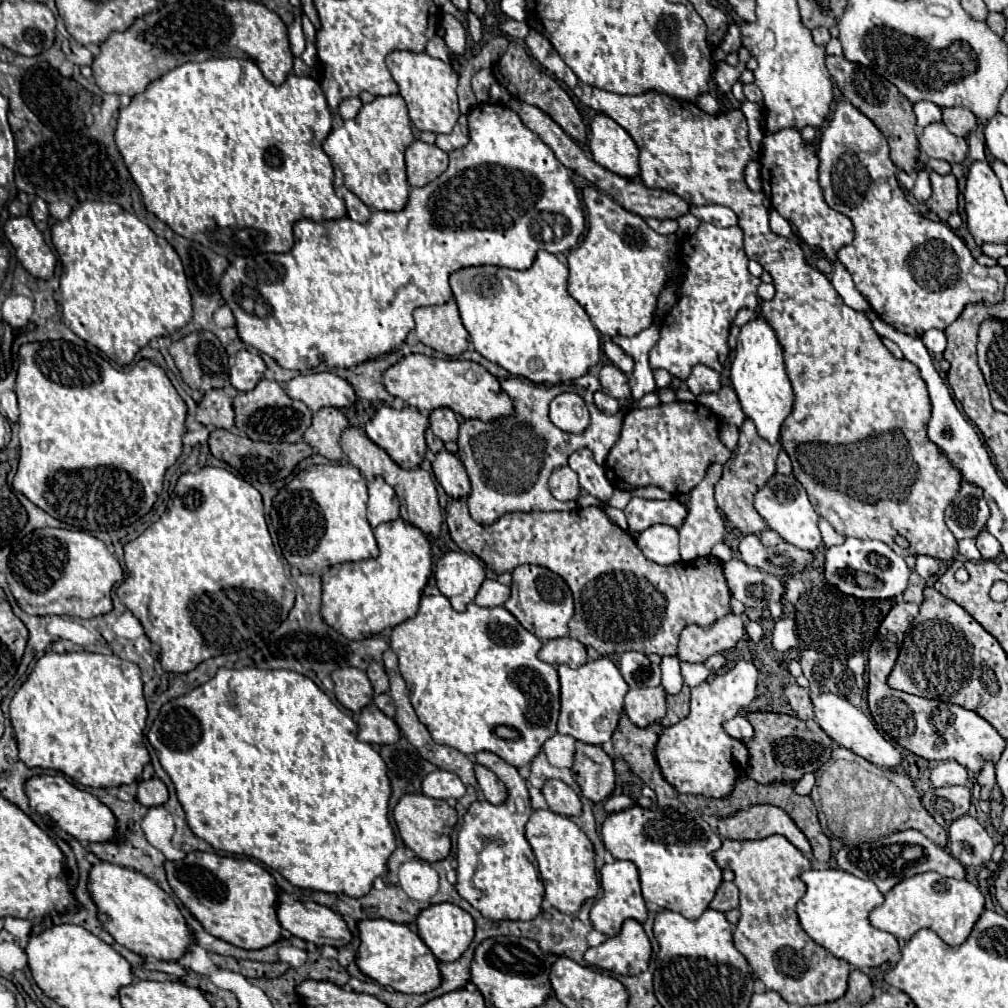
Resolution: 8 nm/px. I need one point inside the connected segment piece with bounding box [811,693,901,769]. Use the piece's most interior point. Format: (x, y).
(847, 726)

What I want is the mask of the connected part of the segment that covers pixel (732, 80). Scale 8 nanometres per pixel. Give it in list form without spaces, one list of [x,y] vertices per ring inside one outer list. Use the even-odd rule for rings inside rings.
[[[717,63],[717,69],[715,69],[715,83],[717,83],[717,91],[719,95],[723,97],[725,93],[731,91],[731,87],[737,83],[739,79],[739,69],[737,67],[731,67],[727,63]]]

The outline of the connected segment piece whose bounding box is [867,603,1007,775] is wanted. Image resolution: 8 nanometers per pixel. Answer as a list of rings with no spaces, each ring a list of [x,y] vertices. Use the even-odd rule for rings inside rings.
[[[897,603],[883,619],[877,639],[869,647],[869,685],[867,685],[869,711],[873,715],[877,729],[889,735],[903,749],[929,761],[955,759],[957,763],[967,767],[967,771],[979,775],[979,771],[987,761],[997,763],[1007,743],[985,719],[981,719],[975,711],[967,711],[959,705],[915,697],[903,691],[895,691],[887,685],[887,677],[903,645],[903,635],[909,629],[911,621],[917,617],[917,613],[919,607],[915,603]]]

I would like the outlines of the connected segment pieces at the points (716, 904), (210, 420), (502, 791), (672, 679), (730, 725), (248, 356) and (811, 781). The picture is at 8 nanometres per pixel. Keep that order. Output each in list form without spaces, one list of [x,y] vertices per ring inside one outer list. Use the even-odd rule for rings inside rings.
[[[721,883],[721,887],[717,889],[717,895],[709,903],[711,909],[717,909],[721,913],[731,911],[737,905],[739,905],[739,889],[733,883]]]
[[[223,389],[207,391],[197,405],[195,419],[203,423],[205,427],[221,427],[231,429],[233,427],[233,405],[231,397],[223,393]]]
[[[475,765],[475,777],[477,777],[477,787],[479,791],[485,795],[485,799],[493,805],[501,805],[507,797],[507,789],[505,785],[497,779],[497,775],[493,771],[489,771],[483,765]]]
[[[663,657],[661,663],[661,687],[667,695],[677,695],[683,687],[683,677],[679,673],[677,657]]]
[[[741,715],[729,719],[729,721],[725,723],[725,731],[727,731],[731,737],[741,739],[741,741],[753,739],[753,727],[751,727],[751,723],[749,723],[745,717],[741,717]]]
[[[241,349],[235,355],[235,365],[229,371],[229,381],[237,391],[251,391],[265,373],[265,363],[259,353]]]
[[[807,773],[807,775],[803,775],[797,783],[793,783],[793,789],[795,789],[795,793],[799,793],[799,795],[809,795],[811,789],[813,789],[813,785],[815,785],[815,775],[813,775],[813,773]]]

